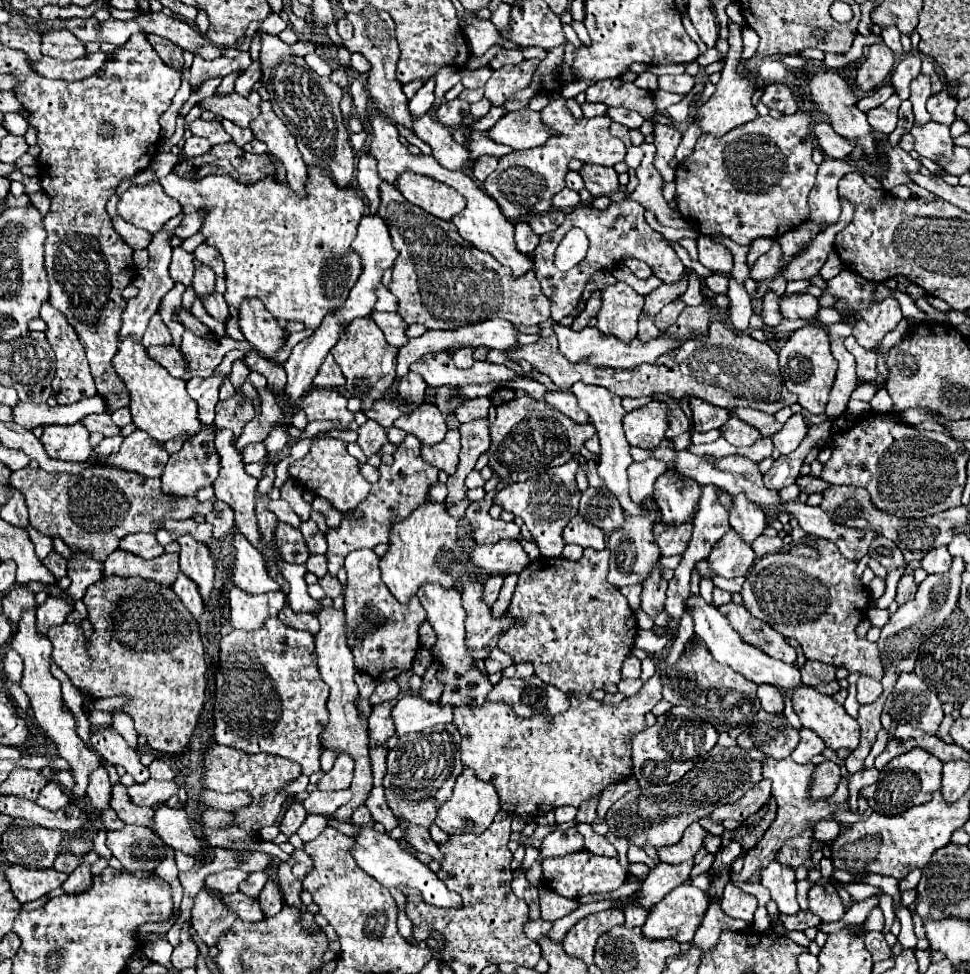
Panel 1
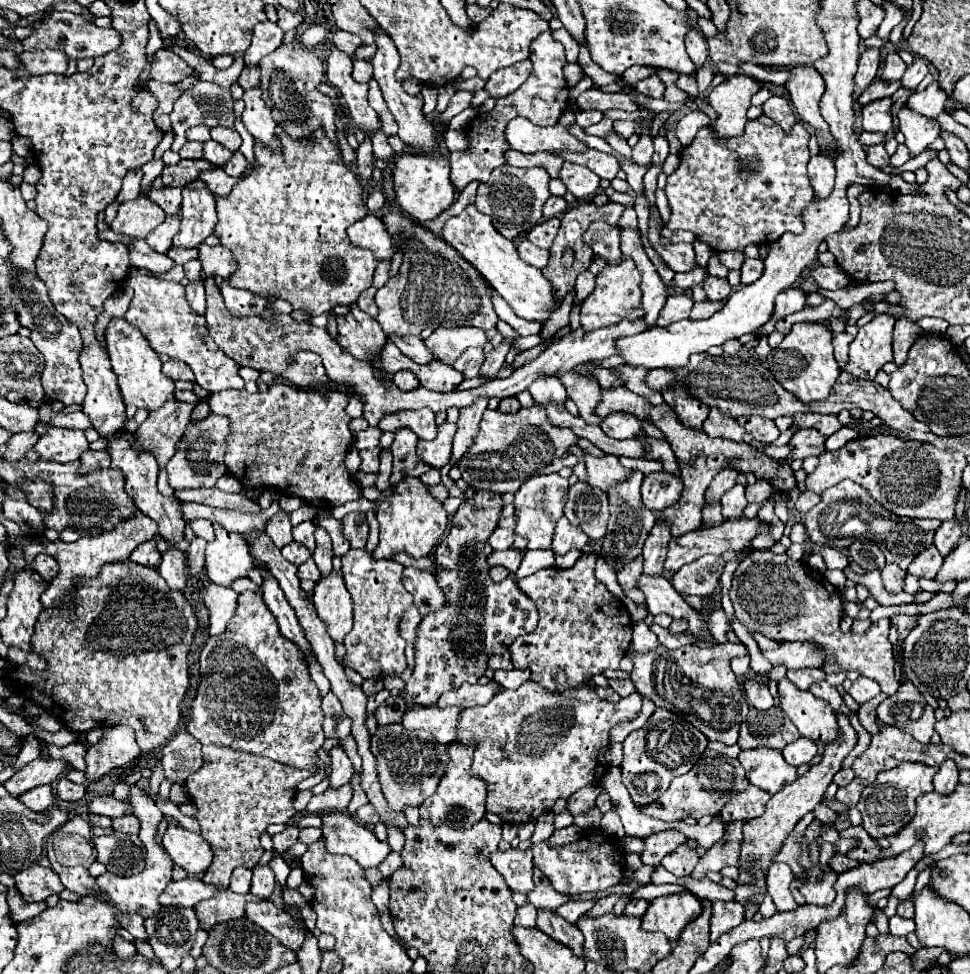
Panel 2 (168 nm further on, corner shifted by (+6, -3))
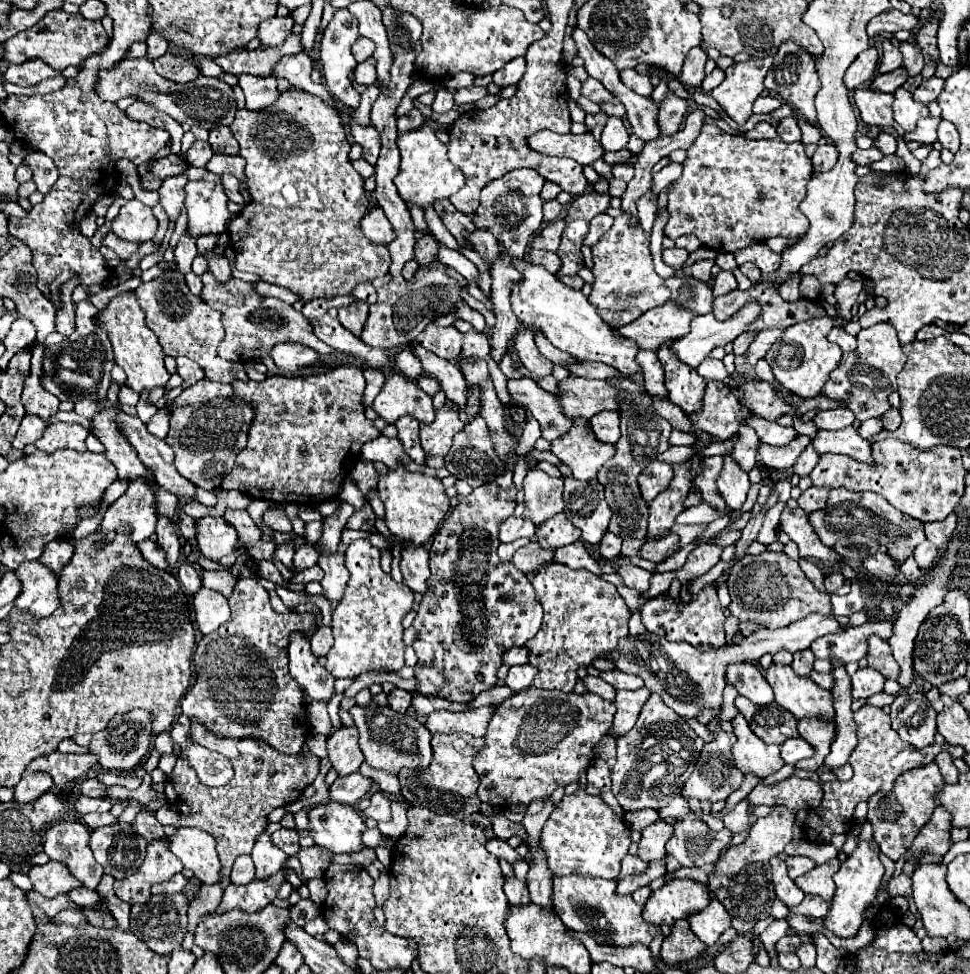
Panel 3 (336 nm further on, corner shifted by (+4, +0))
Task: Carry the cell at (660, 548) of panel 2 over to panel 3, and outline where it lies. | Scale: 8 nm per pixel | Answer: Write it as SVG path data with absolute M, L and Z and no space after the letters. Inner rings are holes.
M681 463L675 467L675 479L671 481L671 487L663 491L663 495L655 497L655 501L649 503L649 539L661 539L669 533L669 529L675 525L677 515L683 511L683 501L687 499L691 489L691 481L687 479L687 463Z

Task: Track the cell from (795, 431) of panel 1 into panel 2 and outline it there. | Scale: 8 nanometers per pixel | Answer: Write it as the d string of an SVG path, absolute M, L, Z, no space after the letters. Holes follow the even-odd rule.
M803 428L797 430L791 438L793 446L793 458L807 458L807 456L819 456L825 452L825 436L819 434L815 428Z

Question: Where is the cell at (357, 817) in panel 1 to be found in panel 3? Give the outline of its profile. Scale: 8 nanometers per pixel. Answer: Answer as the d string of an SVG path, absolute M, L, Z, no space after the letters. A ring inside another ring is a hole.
M373 793L371 795L371 805L363 811L363 817L371 817L375 821L389 821L391 819L389 801L381 793Z

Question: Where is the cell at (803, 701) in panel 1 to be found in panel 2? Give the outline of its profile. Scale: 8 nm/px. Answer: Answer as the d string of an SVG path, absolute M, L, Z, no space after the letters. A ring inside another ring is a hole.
M787 678L779 682L779 700L783 712L797 726L799 734L809 740L833 742L839 736L839 726L829 702L815 698L809 690L799 690Z

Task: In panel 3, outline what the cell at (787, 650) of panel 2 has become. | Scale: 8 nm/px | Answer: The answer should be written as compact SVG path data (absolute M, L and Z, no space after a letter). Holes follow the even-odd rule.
M867 621L861 627L851 627L845 633L839 635L823 635L811 643L811 651L815 653L817 659L827 659L827 661L841 661L843 665L853 663L863 659L867 653L867 635L877 633L883 635L883 639L891 637L893 623L891 621Z

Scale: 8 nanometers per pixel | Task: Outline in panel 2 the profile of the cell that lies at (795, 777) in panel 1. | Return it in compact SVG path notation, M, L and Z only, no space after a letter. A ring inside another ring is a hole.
M759 746L753 750L741 750L739 762L745 768L747 780L771 794L797 778L795 766L785 762L781 750Z

